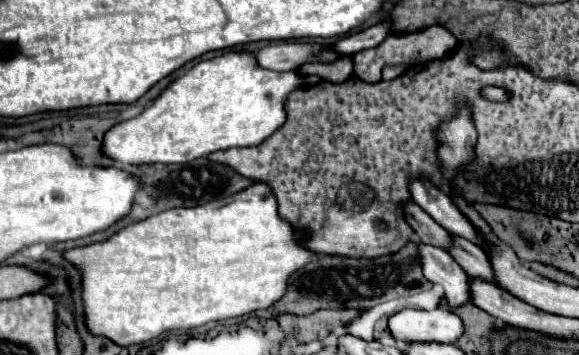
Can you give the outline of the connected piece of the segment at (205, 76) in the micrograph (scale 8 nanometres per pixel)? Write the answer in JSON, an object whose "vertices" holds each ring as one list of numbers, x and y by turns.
{"vertices":[[226,53,208,61,196,63,182,77,174,79,150,107,140,115,114,125,106,131,100,151,104,157,114,159,122,165,148,165,148,163,188,163,198,157,206,157,214,151,230,147,252,147,260,145,286,121,284,101,290,91,300,87,304,77,298,71,276,73,256,65,256,59,250,53]]}

